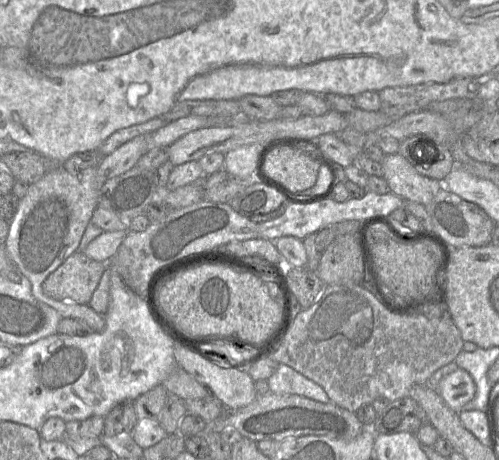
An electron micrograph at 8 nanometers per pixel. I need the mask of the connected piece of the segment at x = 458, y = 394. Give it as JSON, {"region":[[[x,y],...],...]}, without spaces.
{"region":[[[458,368],[440,382],[437,391],[453,411],[460,413],[474,398],[476,385],[466,370]]]}

